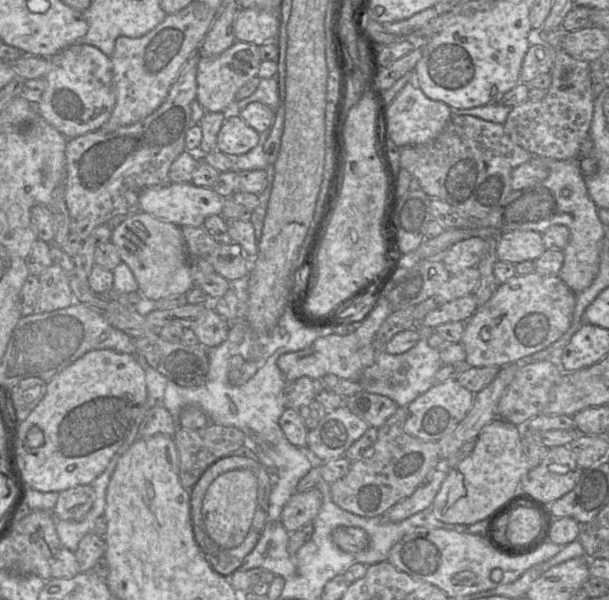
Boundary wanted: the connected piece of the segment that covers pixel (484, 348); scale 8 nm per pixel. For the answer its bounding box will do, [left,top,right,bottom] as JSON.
[461,271,576,367]

